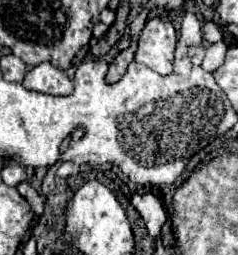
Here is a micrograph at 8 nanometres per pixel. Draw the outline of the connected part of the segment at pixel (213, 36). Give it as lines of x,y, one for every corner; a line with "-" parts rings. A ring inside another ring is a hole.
208,21
206,23
206,27
204,28
204,41
206,43
218,43
218,41
222,41
222,31
220,31
220,27
214,21

